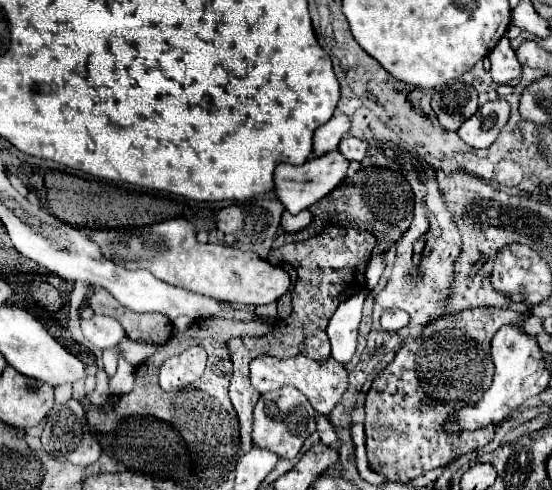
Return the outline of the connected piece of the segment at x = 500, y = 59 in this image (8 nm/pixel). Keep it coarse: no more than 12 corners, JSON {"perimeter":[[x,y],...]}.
{"perimeter":[[508,37],[488,55],[492,79],[508,83],[522,73]]}

